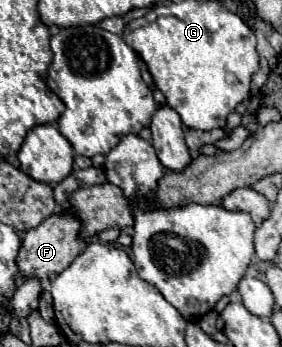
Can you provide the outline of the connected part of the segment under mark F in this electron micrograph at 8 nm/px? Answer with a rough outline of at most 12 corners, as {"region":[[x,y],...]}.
{"region":[[54,214],[28,230],[22,280],[50,280],[80,254],[80,222]]}

